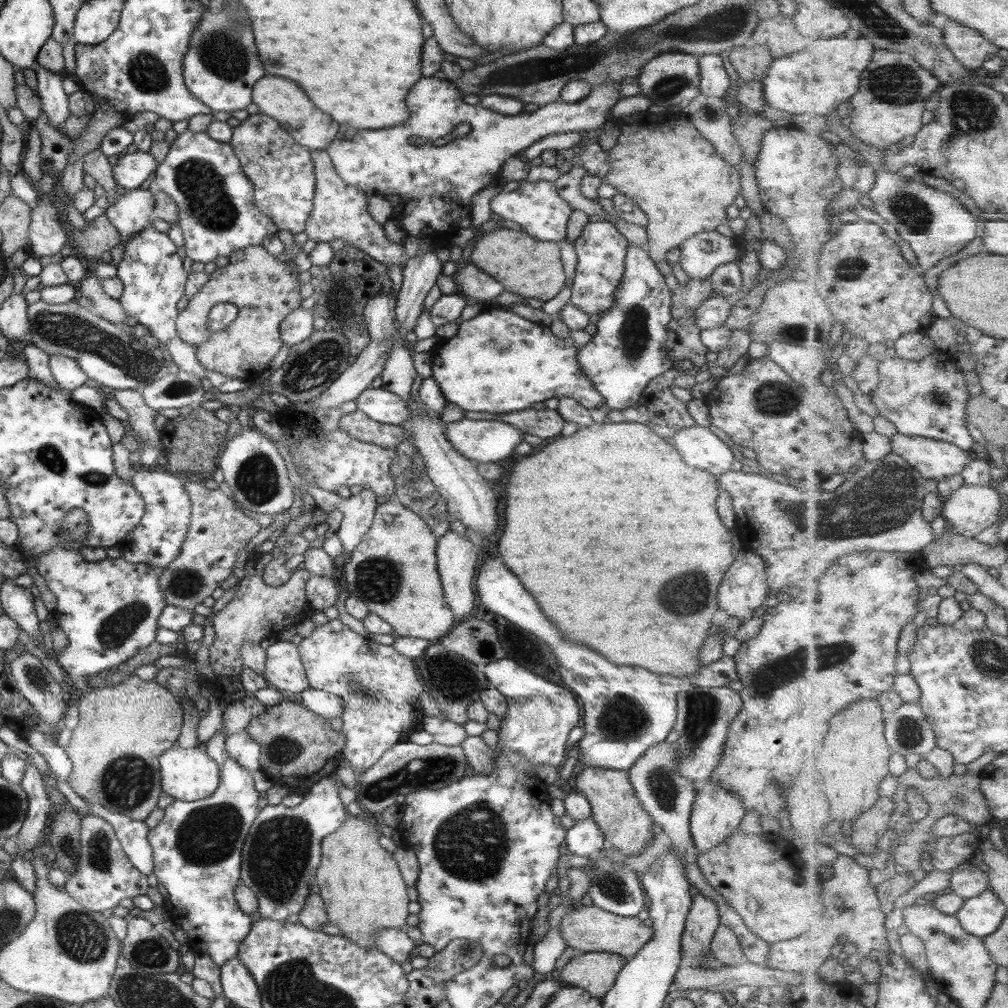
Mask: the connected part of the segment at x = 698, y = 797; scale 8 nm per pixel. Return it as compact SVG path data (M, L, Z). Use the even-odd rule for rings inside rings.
M709 782L697 790L688 822L691 840L696 851L703 854L710 848L721 844L728 836L737 833L739 820L744 814L745 811L742 809L741 801L730 790L725 790L714 782Z

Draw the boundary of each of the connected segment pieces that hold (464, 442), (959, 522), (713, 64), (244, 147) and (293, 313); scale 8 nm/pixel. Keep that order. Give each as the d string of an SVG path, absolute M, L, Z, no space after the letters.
M465 417L459 421L443 423L443 432L446 441L463 458L467 460L487 464L488 462L498 462L507 458L516 444L522 441L523 432L517 432L510 424L505 424L499 420L467 420Z
M964 484L944 501L942 517L958 534L974 537L993 526L1001 512L1001 499L991 486Z
M717 53L702 54L698 56L700 93L705 96L722 98L729 86L729 79L721 64L721 58Z
M258 112L248 115L241 120L239 125L232 128L231 140L228 143L237 158L240 168L245 177L253 185L253 206L269 218L269 220L278 228L278 230L288 230L292 235L304 230L304 222L309 212L313 210L313 161L309 157L309 149L297 145L287 132L279 127L279 123L269 116Z
M301 306L290 310L289 314L281 319L278 326L282 344L286 344L289 348L304 341L314 331L311 326L314 316L312 309L305 309Z

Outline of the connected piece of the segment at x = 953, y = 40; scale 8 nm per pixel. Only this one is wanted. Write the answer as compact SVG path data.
M947 19L942 28L944 41L959 62L967 68L978 69L984 62L1000 52L1000 46L985 38L973 27L965 26L953 19Z

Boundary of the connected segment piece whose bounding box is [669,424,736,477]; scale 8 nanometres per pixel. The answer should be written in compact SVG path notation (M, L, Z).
M694 424L691 428L678 430L669 440L680 457L683 458L683 462L687 462L687 466L704 470L715 477L736 467L733 452L727 447L726 443L713 435L708 427Z

